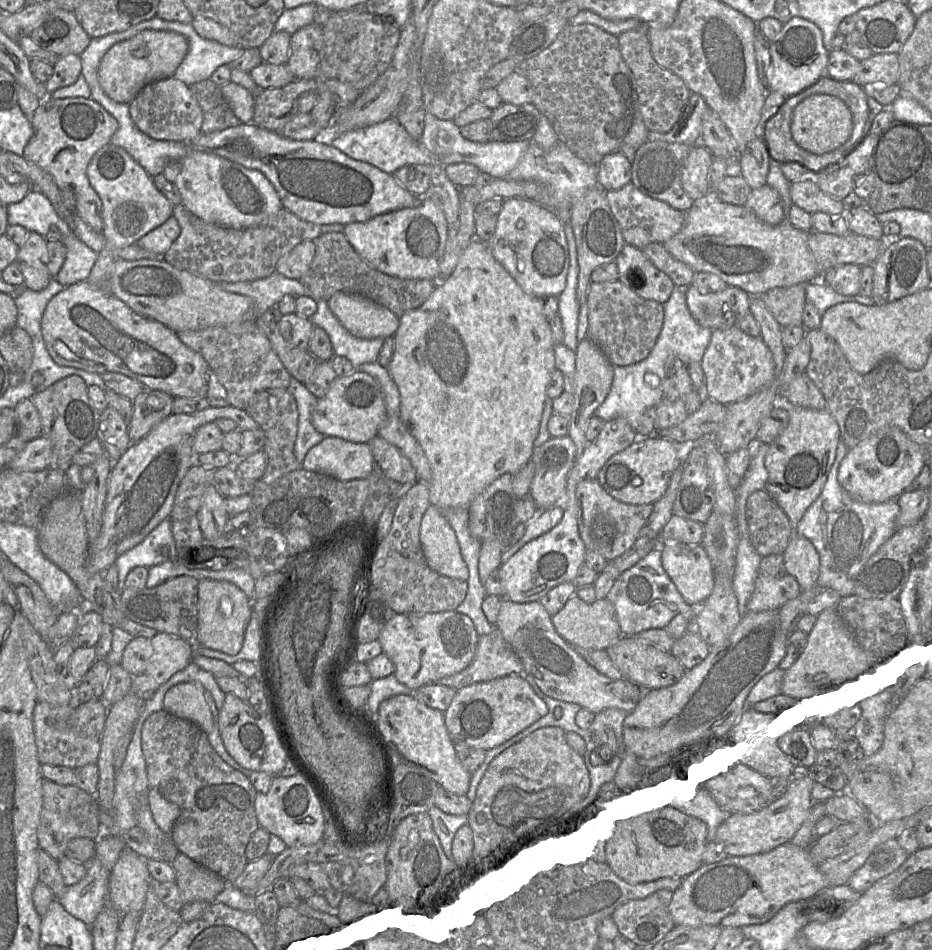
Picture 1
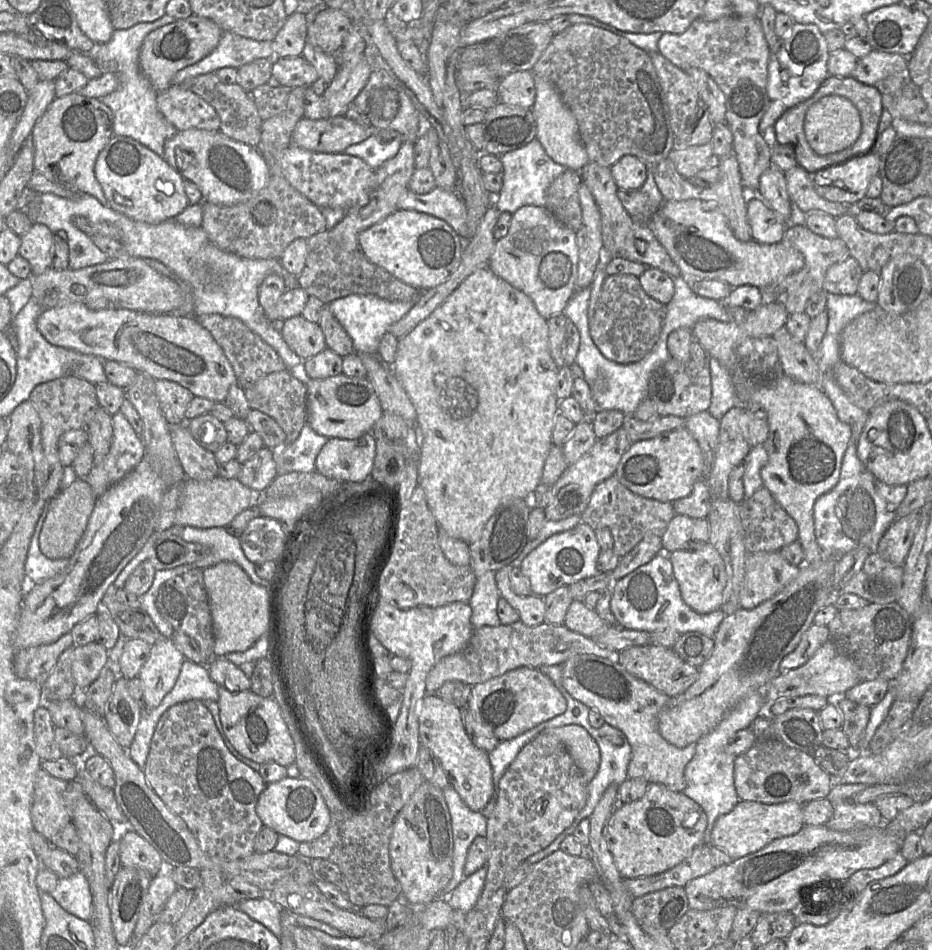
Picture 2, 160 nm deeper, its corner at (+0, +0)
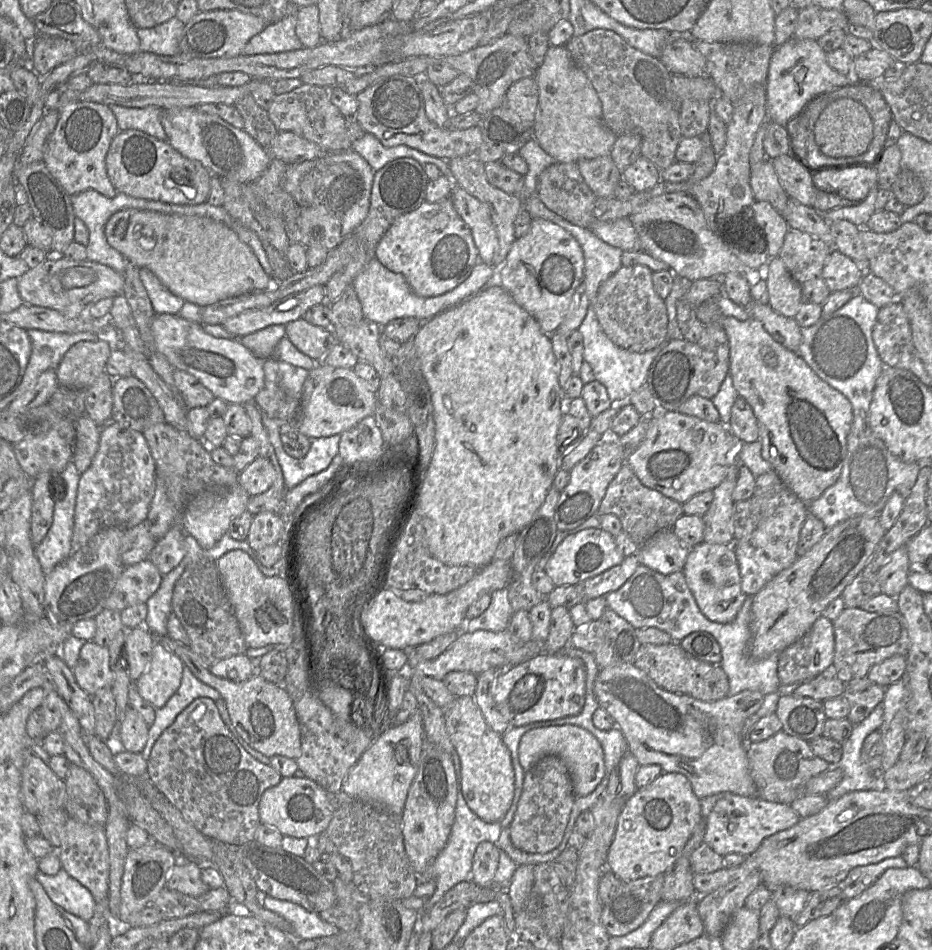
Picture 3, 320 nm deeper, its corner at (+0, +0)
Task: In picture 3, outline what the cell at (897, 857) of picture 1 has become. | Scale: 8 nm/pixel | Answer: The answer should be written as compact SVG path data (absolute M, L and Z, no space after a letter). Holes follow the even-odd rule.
M900 857L885 859L876 864L859 866L852 869L838 886L841 889L843 901L851 900L862 894L867 888L888 869L904 868L906 862Z

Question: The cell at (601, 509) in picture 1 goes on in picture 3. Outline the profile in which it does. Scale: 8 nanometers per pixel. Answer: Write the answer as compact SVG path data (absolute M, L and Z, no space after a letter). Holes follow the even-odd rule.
M624 463L607 487L597 514L614 514L622 524L622 530L638 545L665 529L672 529L676 520L682 516L682 504L664 496L656 490L644 486L633 472L632 468Z

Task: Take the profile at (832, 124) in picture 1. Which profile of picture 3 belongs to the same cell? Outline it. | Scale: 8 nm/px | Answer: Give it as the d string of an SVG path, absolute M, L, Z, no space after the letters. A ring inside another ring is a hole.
M850 98L837 99L823 110L816 121L814 135L823 154L841 159L857 159L866 155L875 136L873 120L866 107Z

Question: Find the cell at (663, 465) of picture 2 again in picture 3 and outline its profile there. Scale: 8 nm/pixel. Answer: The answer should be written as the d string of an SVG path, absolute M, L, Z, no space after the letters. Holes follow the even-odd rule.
M658 410L648 417L649 424L644 440L625 461L647 488L683 504L701 492L713 490L726 478L733 465L740 464L739 454L743 442L731 433L727 425L701 420L679 411Z

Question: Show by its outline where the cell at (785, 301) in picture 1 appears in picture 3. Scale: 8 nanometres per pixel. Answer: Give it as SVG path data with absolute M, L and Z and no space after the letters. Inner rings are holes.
M789 229L778 258L800 285L821 277L823 267L834 248L798 230Z

